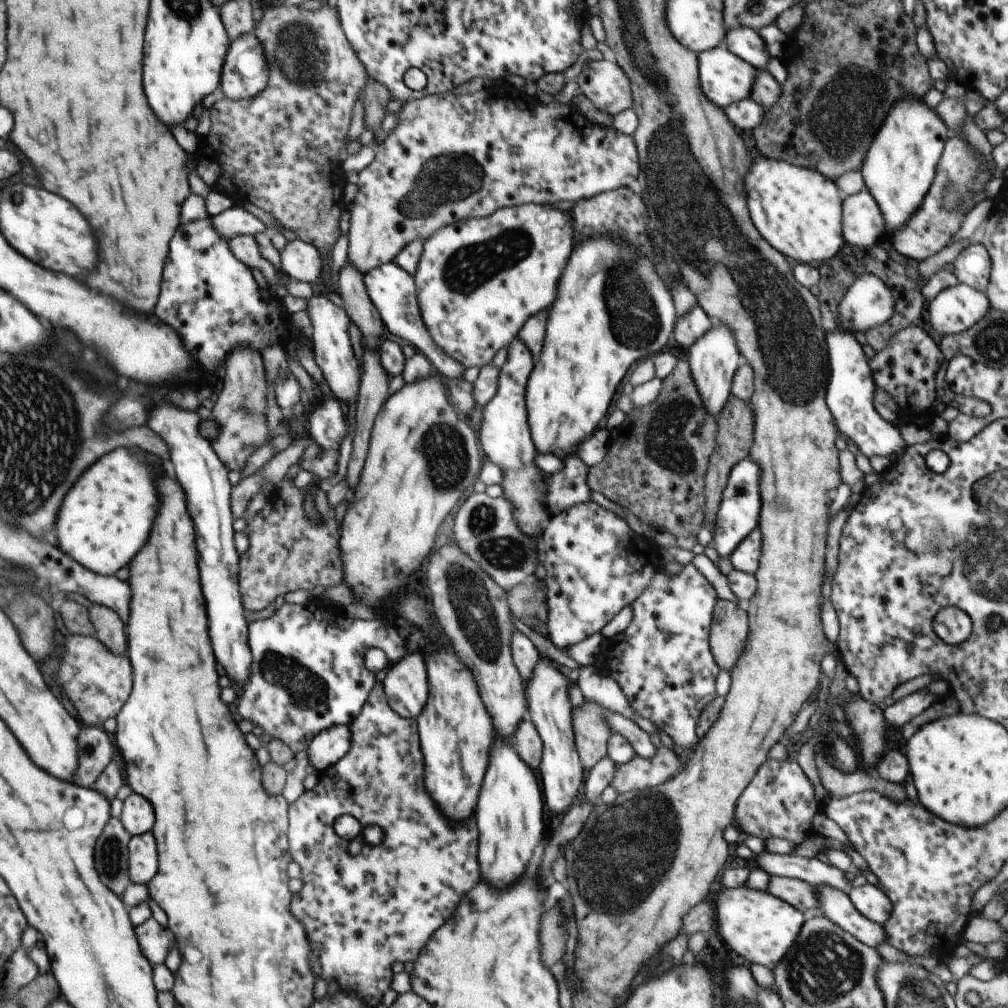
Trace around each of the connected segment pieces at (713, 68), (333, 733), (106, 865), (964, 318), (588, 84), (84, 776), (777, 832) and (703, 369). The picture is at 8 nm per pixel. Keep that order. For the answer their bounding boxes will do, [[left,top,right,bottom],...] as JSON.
[[698,40,759,109],[305,725,350,772],[94,817,132,896],[925,282,991,337],[576,60,633,117],[73,724,117,789],[735,759,825,845],[688,325,743,420]]

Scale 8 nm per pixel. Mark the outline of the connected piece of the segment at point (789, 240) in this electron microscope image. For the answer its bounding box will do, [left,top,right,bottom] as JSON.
[746,158,846,266]

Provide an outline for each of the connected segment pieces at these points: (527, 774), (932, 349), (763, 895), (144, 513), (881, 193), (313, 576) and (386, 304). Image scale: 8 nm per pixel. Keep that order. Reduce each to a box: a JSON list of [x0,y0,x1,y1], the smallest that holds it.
[[476,734,544,888],[869,324,945,415],[715,886,804,969],[53,448,160,575],[860,97,949,236],[241,479,343,612],[363,261,465,379]]

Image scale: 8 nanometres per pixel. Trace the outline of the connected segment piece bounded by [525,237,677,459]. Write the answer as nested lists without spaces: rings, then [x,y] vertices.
[[[594,237],[580,245],[574,246],[569,258],[570,262],[566,263],[565,271],[562,273],[558,283],[558,296],[554,304],[548,309],[548,328],[546,328],[544,348],[542,348],[538,359],[534,361],[534,366],[525,388],[528,424],[535,449],[540,455],[553,454],[559,459],[577,454],[581,443],[589,439],[598,430],[600,420],[608,412],[608,408],[612,406],[612,399],[619,393],[618,385],[622,382],[622,378],[628,374],[632,364],[638,362],[640,358],[647,358],[650,354],[662,353],[664,346],[670,340],[670,334],[673,333],[675,323],[677,322],[677,312],[673,296],[666,283],[656,274],[653,264],[646,257],[640,255],[632,245],[628,245],[626,241],[611,241],[607,237]]]

